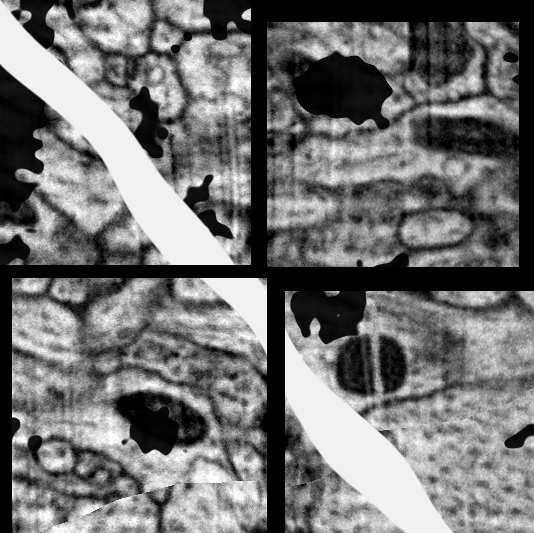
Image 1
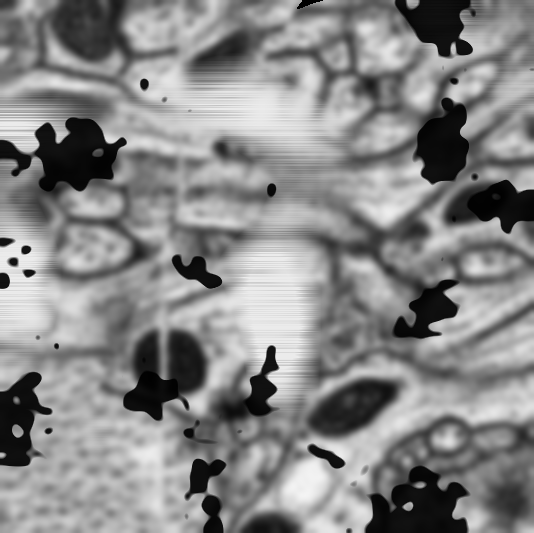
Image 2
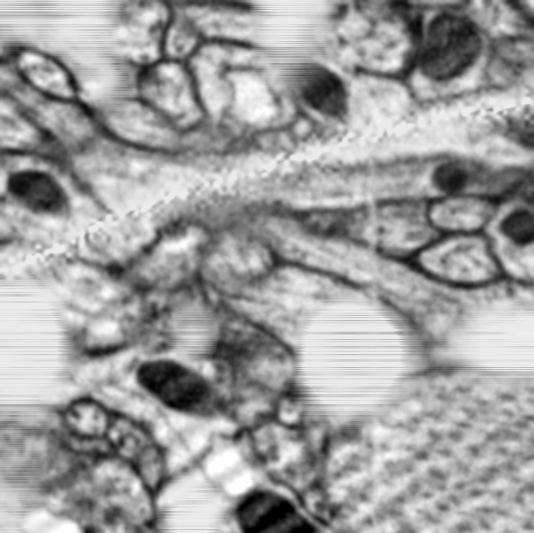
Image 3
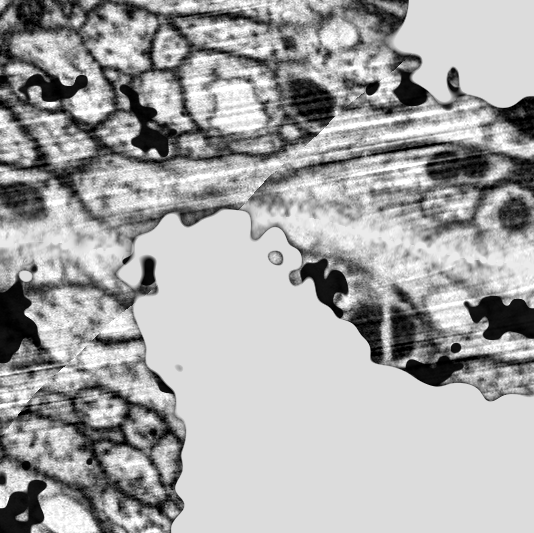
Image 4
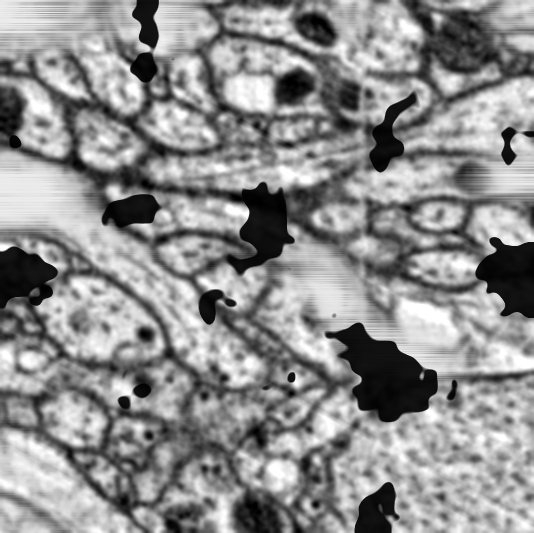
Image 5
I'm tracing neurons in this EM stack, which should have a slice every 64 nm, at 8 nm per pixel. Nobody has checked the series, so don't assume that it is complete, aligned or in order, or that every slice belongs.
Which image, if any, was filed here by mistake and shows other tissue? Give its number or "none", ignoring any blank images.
none

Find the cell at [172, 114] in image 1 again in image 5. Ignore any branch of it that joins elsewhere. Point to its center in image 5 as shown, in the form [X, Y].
[189, 79]

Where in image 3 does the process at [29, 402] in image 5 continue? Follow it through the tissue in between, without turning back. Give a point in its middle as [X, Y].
[40, 420]

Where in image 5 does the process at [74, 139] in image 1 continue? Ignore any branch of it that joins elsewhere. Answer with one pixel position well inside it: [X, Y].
[169, 123]

